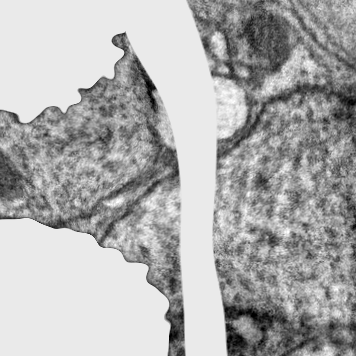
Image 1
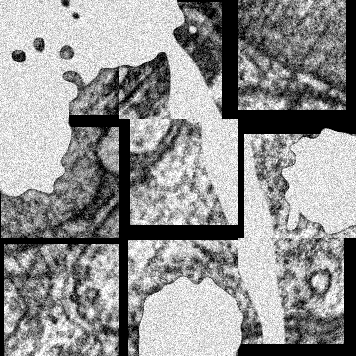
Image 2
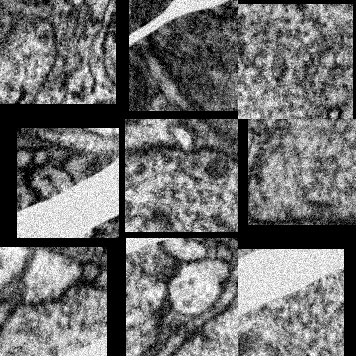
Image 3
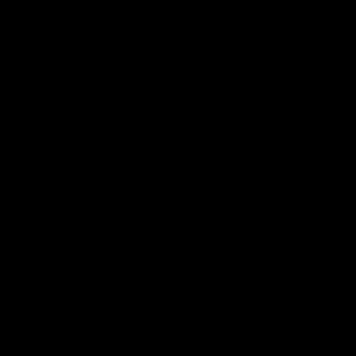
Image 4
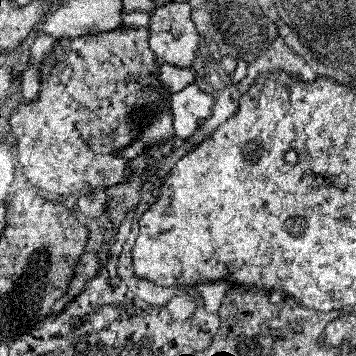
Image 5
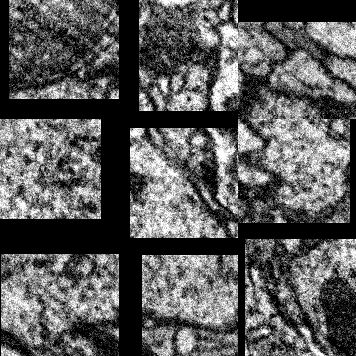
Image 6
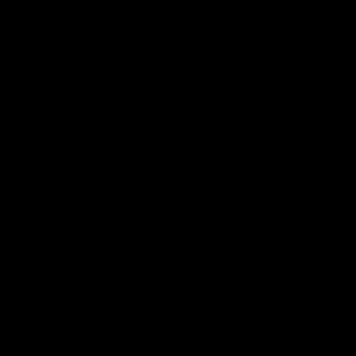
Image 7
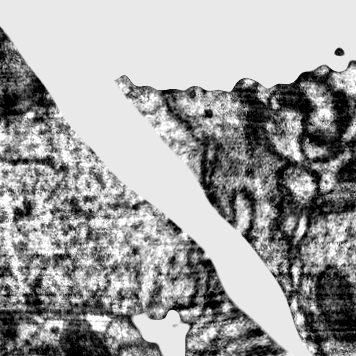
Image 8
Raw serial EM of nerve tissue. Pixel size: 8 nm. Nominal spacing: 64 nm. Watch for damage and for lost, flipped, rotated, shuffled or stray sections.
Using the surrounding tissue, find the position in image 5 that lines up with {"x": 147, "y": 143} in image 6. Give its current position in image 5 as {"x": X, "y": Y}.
{"x": 246, "y": 106}

